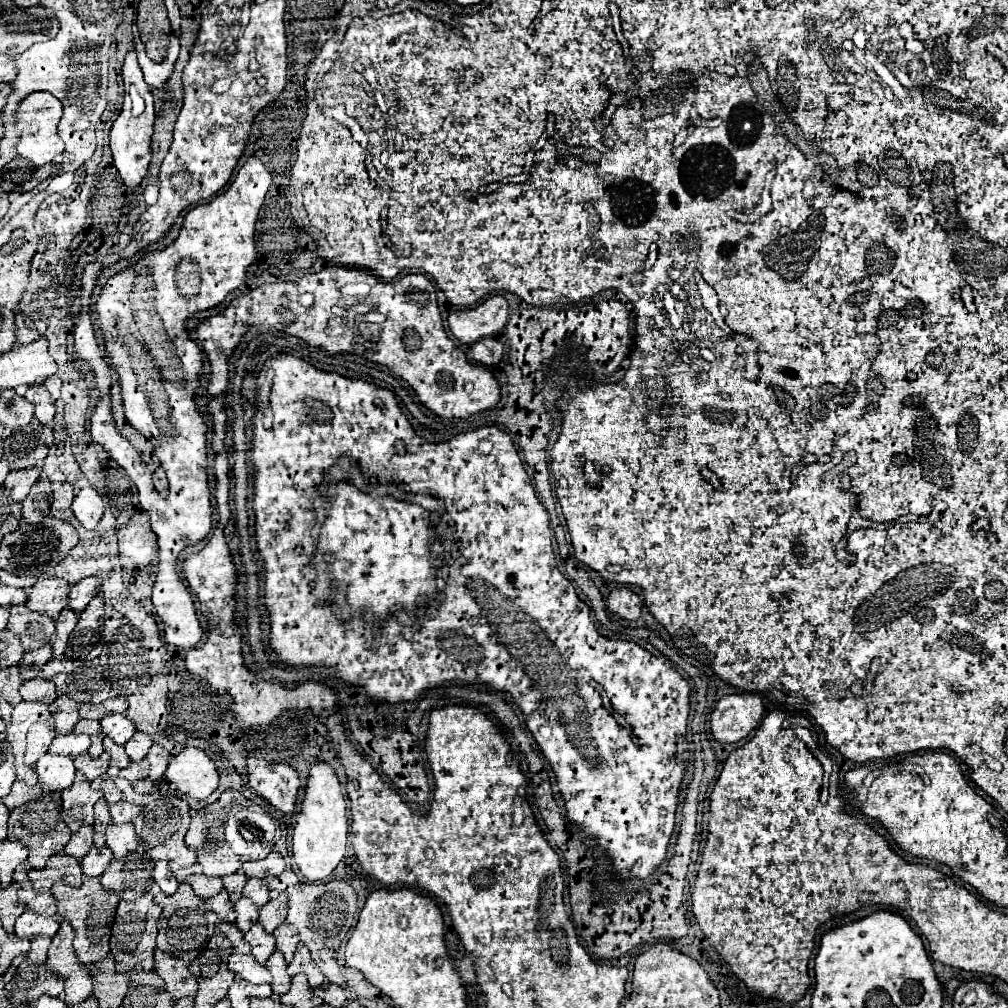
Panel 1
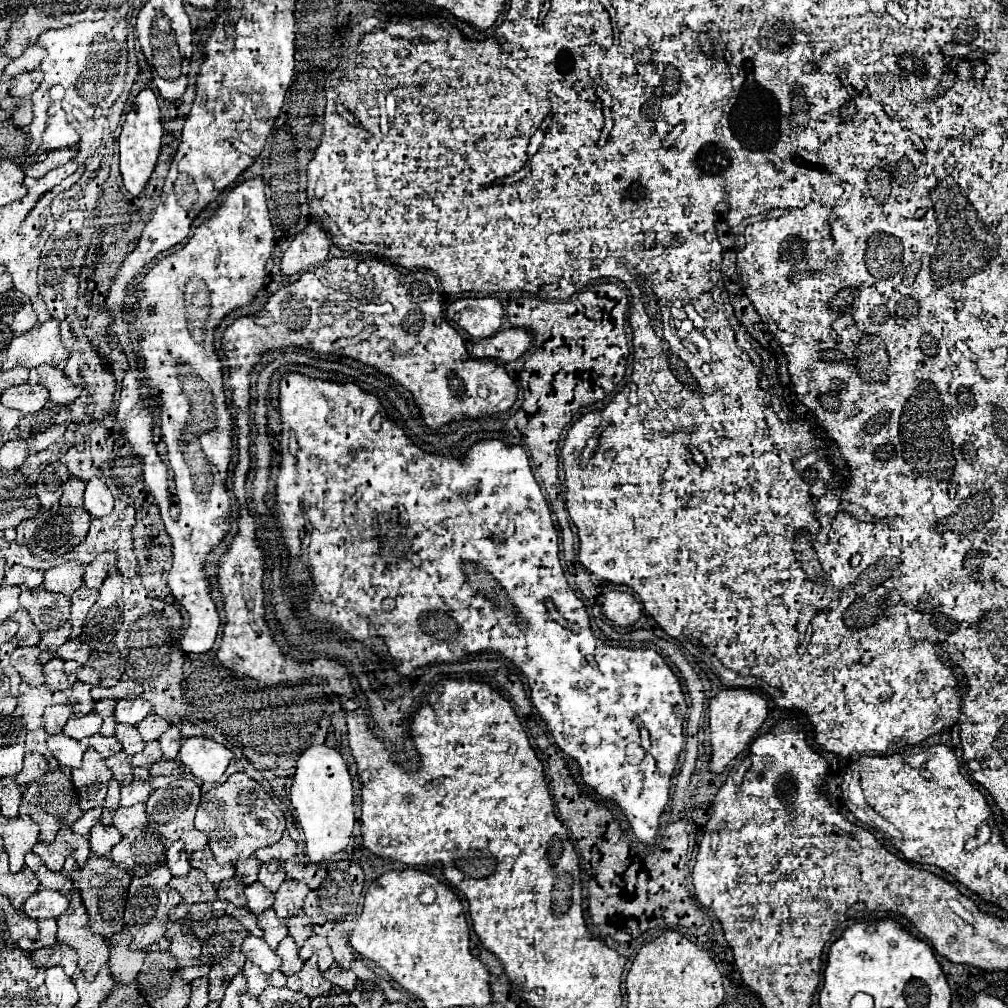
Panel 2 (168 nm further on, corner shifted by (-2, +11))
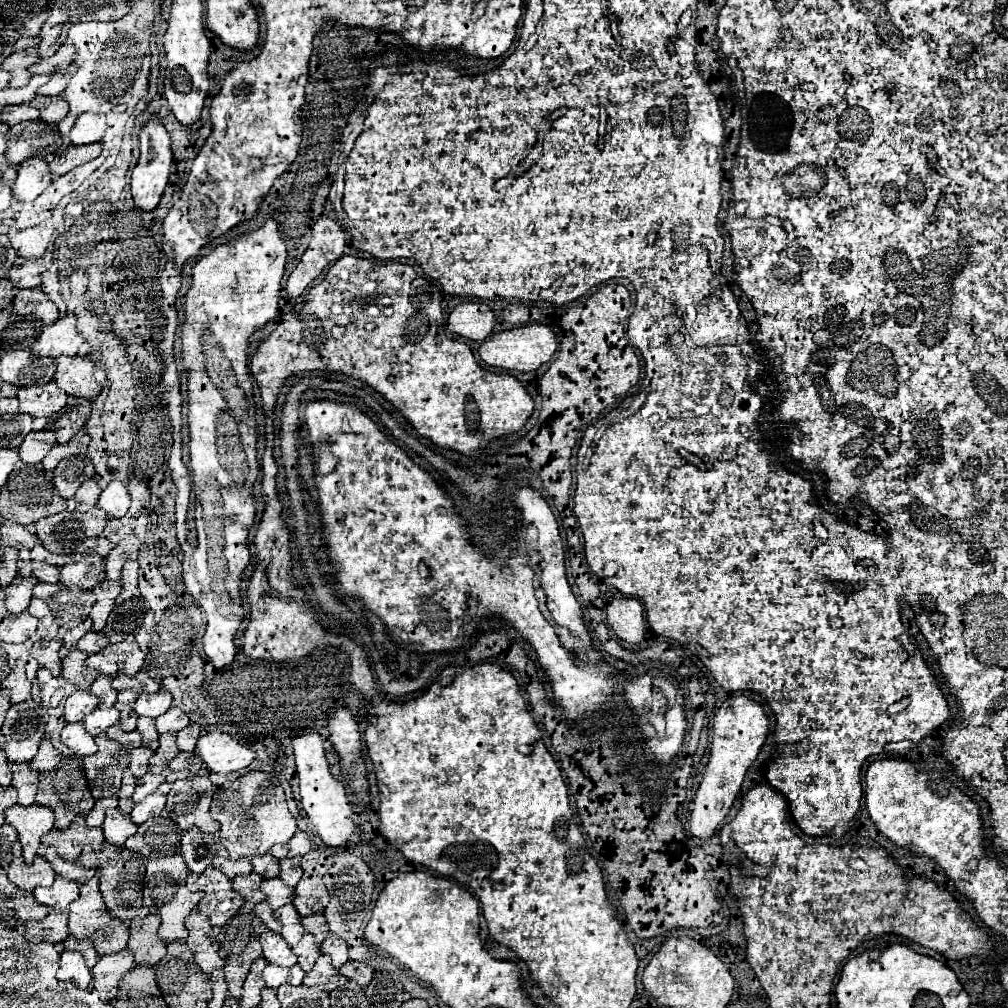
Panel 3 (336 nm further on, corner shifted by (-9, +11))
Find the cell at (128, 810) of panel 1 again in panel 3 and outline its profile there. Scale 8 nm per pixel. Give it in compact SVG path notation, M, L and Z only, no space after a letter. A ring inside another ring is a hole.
M147 772L143 778L137 780L137 788L135 788L135 794L133 794L133 802L141 802L147 794L155 792L163 782L165 782L163 776L157 776L153 772Z

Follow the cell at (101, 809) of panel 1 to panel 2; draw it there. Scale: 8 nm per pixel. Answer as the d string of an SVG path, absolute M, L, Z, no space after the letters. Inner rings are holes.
M112 778L110 784L108 784L108 794L106 794L106 800L104 800L104 812L102 812L100 820L104 824L110 824L118 806L120 806L120 782Z

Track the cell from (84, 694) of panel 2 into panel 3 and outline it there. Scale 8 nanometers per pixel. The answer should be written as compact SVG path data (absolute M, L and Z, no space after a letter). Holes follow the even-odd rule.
M99 676L99 678L91 684L89 692L95 694L95 696L101 700L101 702L99 702L101 708L111 708L111 706L115 704L117 692L111 688L111 678L107 678L107 676Z

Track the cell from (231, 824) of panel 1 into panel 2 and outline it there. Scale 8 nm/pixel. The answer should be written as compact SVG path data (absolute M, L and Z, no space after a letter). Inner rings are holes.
M236 772L224 784L202 794L200 808L196 812L196 826L200 832L208 834L208 846L212 848L216 862L228 864L246 860L258 848L278 842L286 828L286 818L254 778L244 772Z

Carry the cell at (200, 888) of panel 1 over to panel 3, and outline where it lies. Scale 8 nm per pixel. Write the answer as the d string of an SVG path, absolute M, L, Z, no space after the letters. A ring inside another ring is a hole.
M215 856L213 866L227 874L227 878L235 878L239 874L251 874L251 862L247 858L243 860L229 860L225 856Z

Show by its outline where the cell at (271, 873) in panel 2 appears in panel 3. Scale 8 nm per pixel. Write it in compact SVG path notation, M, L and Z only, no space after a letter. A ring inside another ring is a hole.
M291 858L279 860L279 878L283 878L283 882L287 882L287 886L295 886L299 882L301 874L303 874L303 870L297 864L297 860L291 860Z

